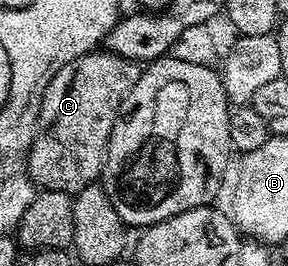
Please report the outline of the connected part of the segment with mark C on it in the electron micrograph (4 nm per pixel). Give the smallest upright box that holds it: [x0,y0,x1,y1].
[29,48,142,196]

